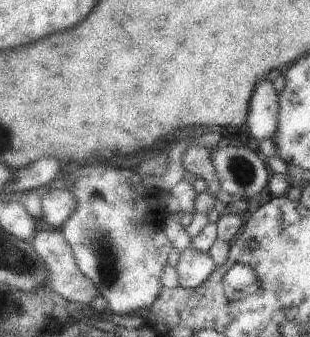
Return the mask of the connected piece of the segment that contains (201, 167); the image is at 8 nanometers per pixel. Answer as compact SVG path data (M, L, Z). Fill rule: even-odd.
M191 145L183 153L182 165L186 172L191 172L198 178L203 178L208 185L207 192L216 198L216 193L222 189L215 168L213 168L213 162L211 162L210 149Z

